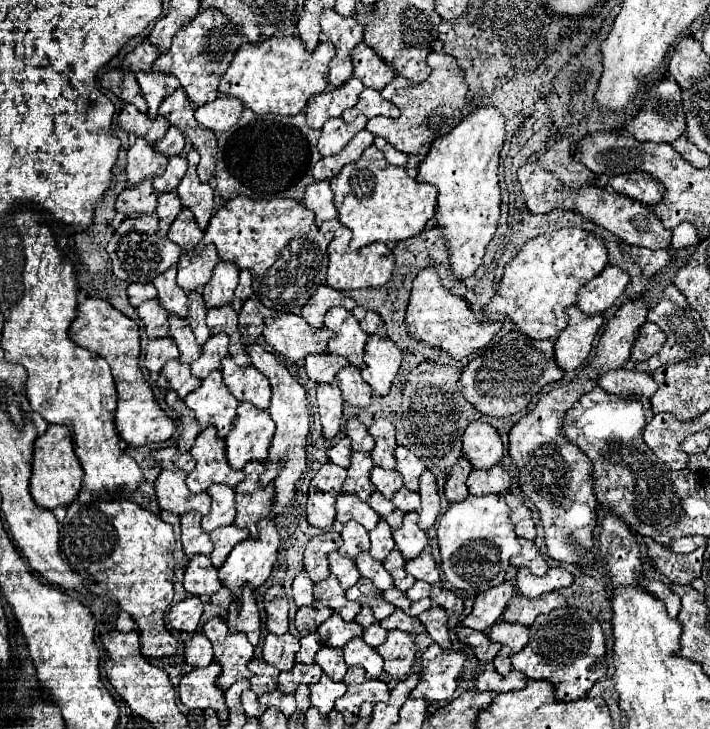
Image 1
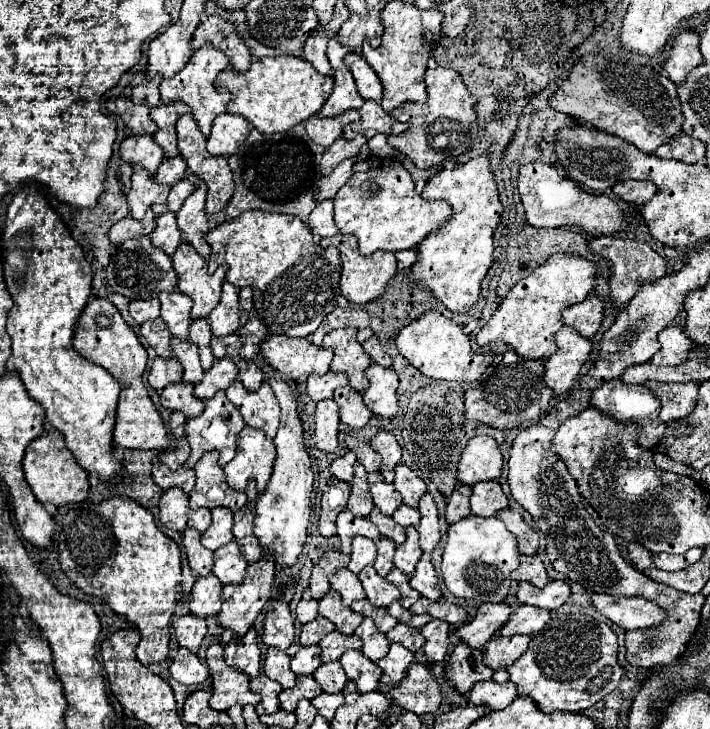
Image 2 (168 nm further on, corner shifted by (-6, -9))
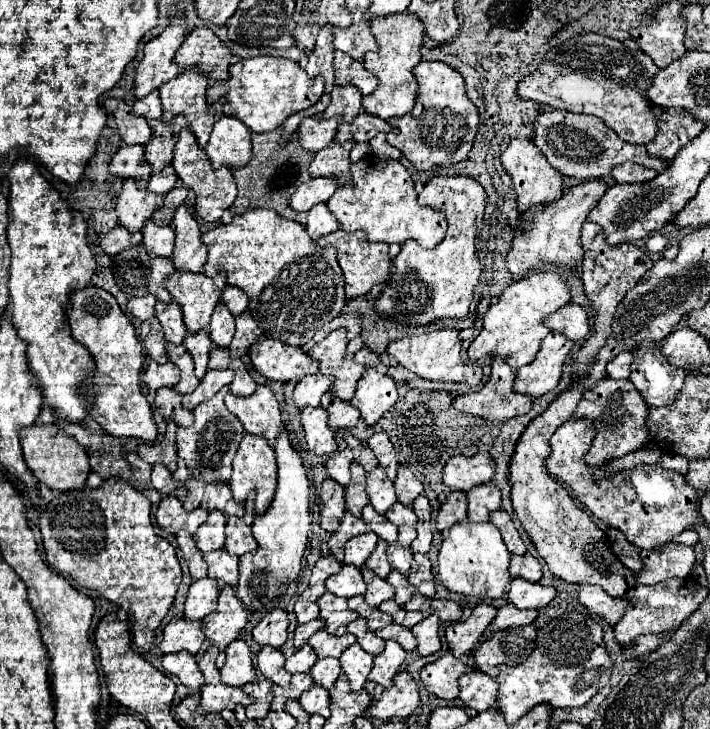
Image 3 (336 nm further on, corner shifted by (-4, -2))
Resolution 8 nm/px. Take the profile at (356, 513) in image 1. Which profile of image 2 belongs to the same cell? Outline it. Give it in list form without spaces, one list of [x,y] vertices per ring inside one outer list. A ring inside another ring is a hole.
[[[348,509],[342,511],[338,515],[338,537],[340,537],[340,553],[344,551],[350,553],[350,545],[352,545],[352,539],[356,535],[362,535],[362,537],[368,537],[372,541],[380,539],[380,533],[376,531],[374,523],[368,521],[368,519],[360,519],[360,517],[354,517]]]

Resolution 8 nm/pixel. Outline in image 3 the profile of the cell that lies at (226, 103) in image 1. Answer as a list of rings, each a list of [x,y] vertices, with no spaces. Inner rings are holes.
[[[222,116],[210,134],[210,140],[204,146],[214,168],[244,166],[252,156],[250,130],[242,120],[234,116]]]

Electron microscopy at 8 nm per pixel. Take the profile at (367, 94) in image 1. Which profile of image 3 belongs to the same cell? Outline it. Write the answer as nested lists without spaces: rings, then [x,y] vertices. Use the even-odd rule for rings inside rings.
[[[360,112],[360,114],[354,118],[354,122],[350,122],[350,124],[342,122],[342,124],[338,126],[336,140],[338,140],[340,144],[346,142],[346,140],[364,142],[364,140],[374,138],[378,132],[386,132],[386,134],[388,134],[390,130],[392,130],[392,126],[390,126],[386,120],[382,120],[382,118],[374,116],[374,114],[368,114],[368,112]]]

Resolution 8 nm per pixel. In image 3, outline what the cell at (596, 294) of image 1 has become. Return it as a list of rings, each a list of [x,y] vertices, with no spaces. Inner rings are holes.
[[[570,302],[570,304],[562,306],[560,310],[556,310],[554,314],[546,316],[544,324],[554,332],[564,332],[574,342],[586,338],[588,332],[590,332],[586,310],[580,304],[574,304],[574,302]]]

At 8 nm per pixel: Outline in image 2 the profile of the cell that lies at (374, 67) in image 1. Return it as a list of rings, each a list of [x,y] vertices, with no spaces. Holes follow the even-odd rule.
[[[348,53],[348,55],[344,57],[344,65],[352,71],[354,81],[356,81],[356,87],[358,87],[358,93],[360,93],[364,99],[372,99],[372,101],[380,103],[380,99],[382,99],[380,79],[378,79],[378,75],[372,71],[372,67],[364,61],[364,57],[358,55],[358,53]]]

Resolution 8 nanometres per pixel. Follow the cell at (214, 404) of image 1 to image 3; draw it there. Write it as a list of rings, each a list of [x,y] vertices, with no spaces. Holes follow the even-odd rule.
[[[226,386],[210,400],[198,404],[198,408],[194,408],[194,424],[190,428],[178,428],[176,432],[178,470],[174,472],[176,480],[186,480],[188,476],[196,476],[204,482],[220,482],[220,480],[228,482],[230,480],[232,458],[244,436],[244,428],[238,416],[234,416],[224,404],[224,396],[228,390],[230,388]]]

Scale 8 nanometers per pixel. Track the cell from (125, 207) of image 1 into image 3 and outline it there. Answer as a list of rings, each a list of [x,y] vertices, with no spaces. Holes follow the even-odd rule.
[[[116,226],[100,238],[100,246],[108,256],[114,256],[134,244],[142,242],[142,232],[126,232],[126,228]]]

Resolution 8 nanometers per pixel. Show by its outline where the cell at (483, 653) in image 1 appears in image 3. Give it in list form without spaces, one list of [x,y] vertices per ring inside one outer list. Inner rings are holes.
[[[448,650],[442,658],[426,664],[420,670],[420,680],[428,692],[436,694],[438,698],[452,700],[458,698],[458,678],[470,670],[476,670],[474,652],[466,652],[460,658],[454,658],[454,654]]]

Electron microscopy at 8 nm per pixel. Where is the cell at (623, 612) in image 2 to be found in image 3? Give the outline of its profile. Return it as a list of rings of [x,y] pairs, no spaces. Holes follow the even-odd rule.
[[[586,584],[586,586],[580,586],[578,598],[580,598],[580,602],[582,602],[588,610],[592,610],[592,612],[596,612],[598,616],[606,618],[606,622],[608,622],[610,626],[618,624],[618,620],[622,620],[626,608],[628,608],[628,600],[612,598],[612,596],[608,596],[602,588],[598,588],[598,586],[588,586],[588,584]]]

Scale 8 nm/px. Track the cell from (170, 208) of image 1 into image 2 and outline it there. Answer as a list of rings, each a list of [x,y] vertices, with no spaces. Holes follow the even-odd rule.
[[[164,213],[156,219],[156,229],[150,235],[150,239],[152,239],[152,245],[162,249],[166,255],[174,255],[174,251],[182,243],[174,213]]]

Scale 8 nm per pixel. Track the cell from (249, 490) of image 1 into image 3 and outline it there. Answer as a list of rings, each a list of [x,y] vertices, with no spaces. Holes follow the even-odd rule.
[[[254,494],[246,500],[246,514],[242,518],[230,516],[226,522],[226,550],[230,554],[242,556],[246,552],[256,550],[256,540],[252,536],[252,520],[254,520]]]

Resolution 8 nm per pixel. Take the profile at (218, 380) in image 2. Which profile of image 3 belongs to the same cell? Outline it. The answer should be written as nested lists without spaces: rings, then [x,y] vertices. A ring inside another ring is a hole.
[[[226,368],[226,370],[208,370],[206,376],[200,380],[198,388],[192,394],[182,396],[182,406],[188,408],[188,410],[196,408],[202,400],[208,400],[222,386],[230,384],[230,380],[234,380],[234,370],[230,370],[230,368]]]

